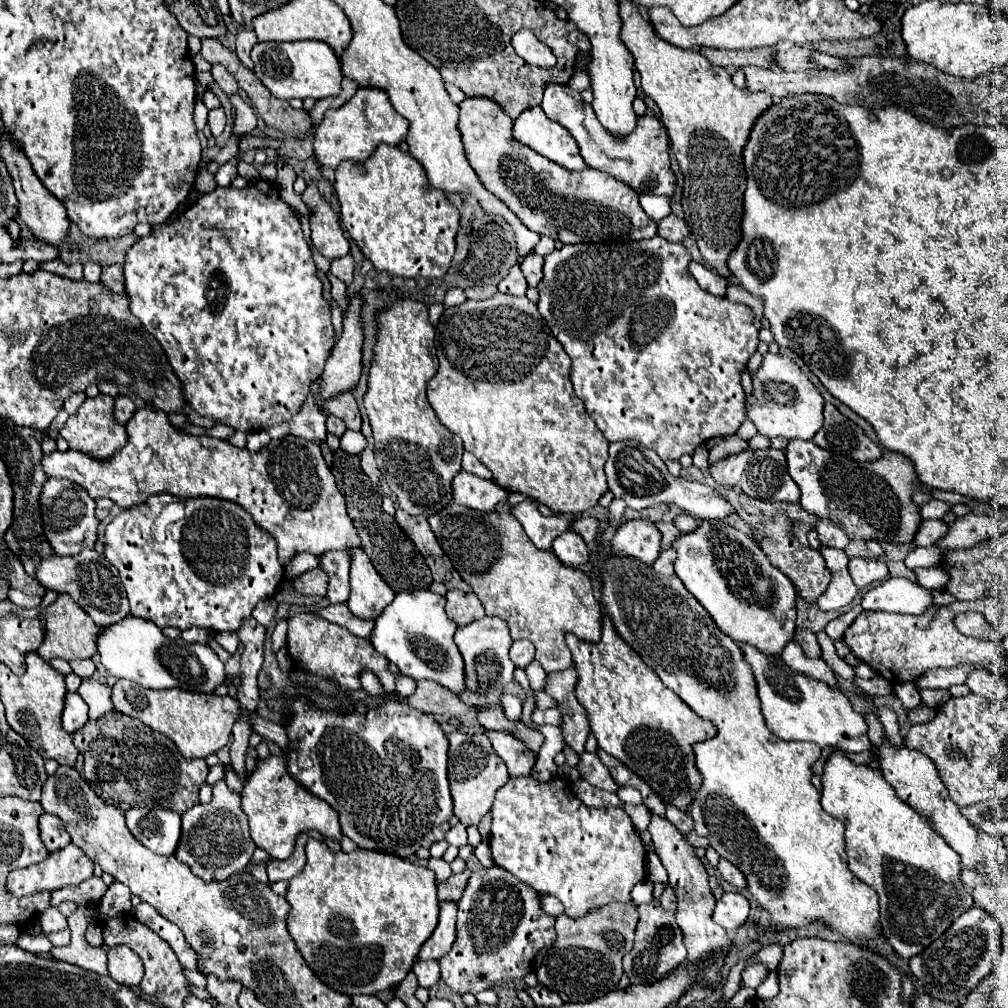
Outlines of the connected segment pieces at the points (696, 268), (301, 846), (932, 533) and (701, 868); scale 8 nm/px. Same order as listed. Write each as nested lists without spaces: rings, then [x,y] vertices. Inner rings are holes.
[[[690,262],[688,268],[690,268],[690,274],[696,278],[696,282],[698,282],[704,290],[708,290],[708,292],[712,292],[712,294],[716,294],[716,296],[724,296],[724,294],[726,294],[728,282],[726,282],[722,276],[710,272],[710,270],[708,270],[704,264],[700,264],[700,262]]]
[[[300,834],[298,840],[296,840],[294,854],[290,858],[286,858],[286,860],[272,860],[266,866],[270,884],[274,884],[278,880],[292,880],[296,874],[302,872],[302,868],[306,864],[306,842],[308,842],[308,834]]]
[[[924,520],[914,538],[914,544],[920,548],[936,546],[946,536],[946,532],[948,532],[948,524],[944,520]]]
[[[650,812],[650,818],[652,820],[650,820],[648,830],[652,834],[656,854],[660,856],[664,868],[668,870],[670,886],[674,888],[674,892],[678,896],[676,922],[684,934],[684,946],[688,948],[688,960],[700,962],[704,958],[710,958],[710,954],[714,954],[708,968],[698,978],[700,986],[704,986],[704,984],[714,986],[720,982],[720,968],[722,968],[724,956],[730,948],[730,938],[724,932],[724,928],[712,924],[712,908],[714,908],[716,900],[714,900],[712,888],[710,888],[710,874],[706,870],[706,866],[702,864],[702,860],[696,856],[696,848],[686,840],[686,834],[682,834],[666,816],[658,816],[658,814]]]

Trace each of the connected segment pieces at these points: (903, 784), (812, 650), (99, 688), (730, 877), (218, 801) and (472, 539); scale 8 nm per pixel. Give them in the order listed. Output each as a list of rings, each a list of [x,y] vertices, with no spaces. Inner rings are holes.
[[[872,712],[864,714],[864,720],[868,724],[868,738],[872,748],[876,748],[878,752],[878,760],[880,760],[880,770],[884,774],[884,778],[896,788],[898,796],[908,802],[912,808],[916,808],[920,814],[924,814],[926,818],[932,820],[934,828],[940,832],[940,836],[944,840],[948,840],[948,844],[960,854],[962,858],[962,866],[964,868],[976,868],[982,860],[984,860],[984,852],[978,846],[978,838],[976,838],[976,830],[972,828],[972,824],[960,814],[958,806],[948,798],[948,788],[944,788],[936,766],[932,764],[932,760],[928,760],[928,756],[916,752],[916,750],[908,750],[906,746],[896,748],[888,738],[886,732],[878,720],[878,716],[874,716]]]
[[[796,628],[794,640],[800,642],[800,646],[802,646],[802,650],[804,650],[804,654],[806,654],[808,658],[822,658],[822,650],[820,650],[820,644],[816,642],[814,632],[804,630],[804,628]]]
[[[84,680],[78,688],[78,694],[82,696],[82,700],[90,706],[90,720],[98,720],[102,718],[106,712],[112,712],[114,706],[110,702],[110,692],[112,688],[104,682],[98,680]]]
[[[720,860],[720,864],[718,864],[718,872],[722,874],[722,878],[726,880],[726,882],[730,882],[730,884],[734,884],[738,890],[746,890],[748,888],[748,882],[746,882],[746,876],[742,874],[742,870],[740,868],[736,868],[732,862],[728,862],[728,860]]]
[[[222,780],[214,784],[214,798],[210,804],[196,804],[184,812],[182,834],[174,856],[204,882],[224,882],[246,868],[254,848],[256,844],[248,832],[248,818],[240,806],[240,794],[230,792]]]
[[[448,504],[440,512],[434,512],[428,516],[428,522],[432,526],[432,532],[436,534],[444,554],[452,560],[456,572],[462,576],[464,582],[468,582],[474,590],[474,594],[482,600],[484,610],[488,616],[498,616],[508,624],[510,636],[516,638],[528,638],[536,648],[536,660],[546,672],[564,670],[572,666],[572,654],[568,646],[564,644],[564,634],[574,632],[582,640],[596,642],[602,634],[602,608],[600,602],[594,598],[594,588],[590,578],[572,566],[564,566],[552,550],[540,550],[536,548],[528,536],[524,536],[524,530],[520,528],[520,522],[512,518],[510,512],[478,512],[472,508],[464,508],[458,504]]]

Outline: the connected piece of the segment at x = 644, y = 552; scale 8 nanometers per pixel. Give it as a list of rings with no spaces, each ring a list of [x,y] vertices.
[[[628,520],[612,538],[612,556],[630,556],[652,564],[660,554],[660,532],[648,520]]]

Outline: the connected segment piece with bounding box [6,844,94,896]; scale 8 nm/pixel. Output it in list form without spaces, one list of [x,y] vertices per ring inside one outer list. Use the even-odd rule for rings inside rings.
[[[68,844],[66,848],[48,854],[48,858],[38,862],[38,864],[32,864],[32,866],[20,868],[20,870],[12,870],[8,874],[6,888],[14,896],[32,896],[38,892],[54,892],[54,890],[60,890],[64,886],[76,886],[76,884],[88,880],[92,876],[92,868],[94,868],[92,860],[78,846]]]

